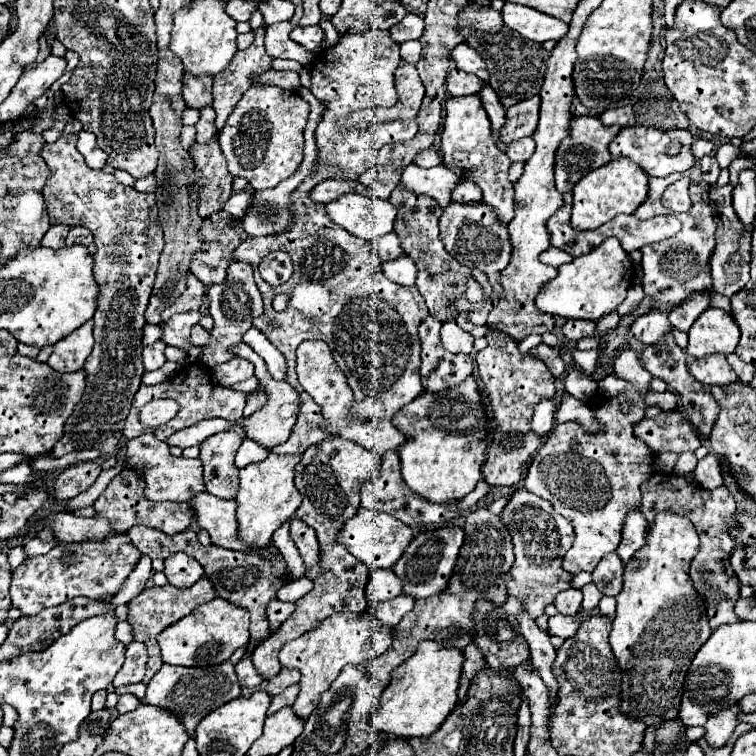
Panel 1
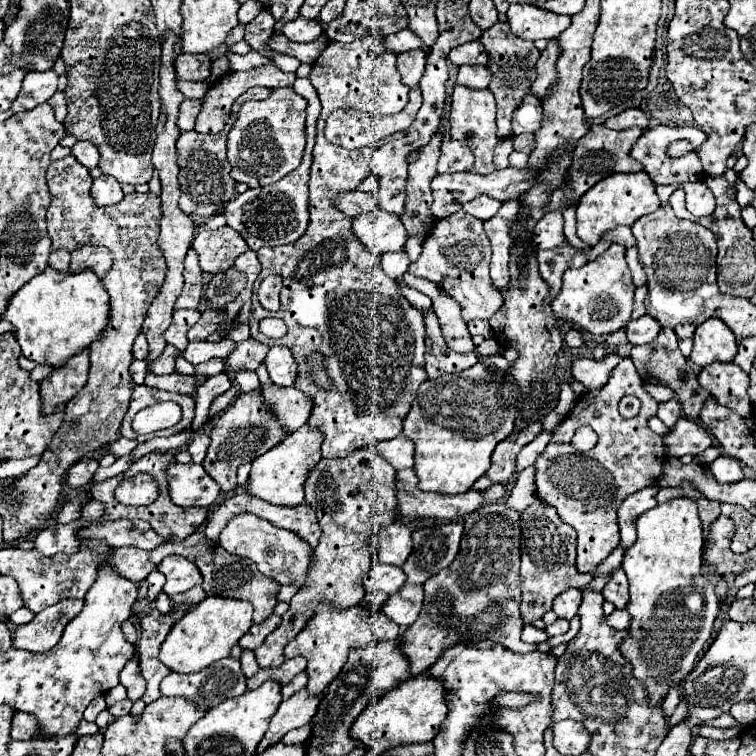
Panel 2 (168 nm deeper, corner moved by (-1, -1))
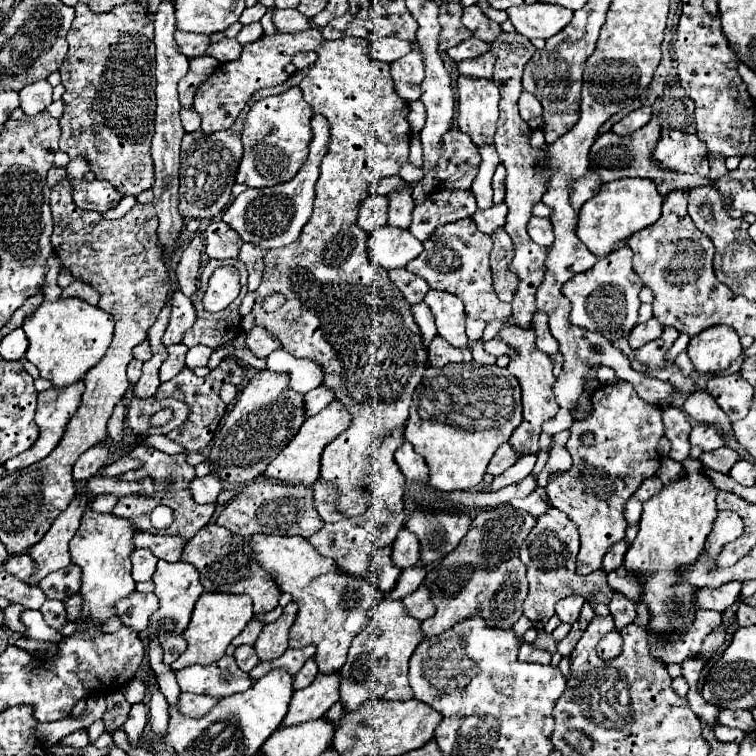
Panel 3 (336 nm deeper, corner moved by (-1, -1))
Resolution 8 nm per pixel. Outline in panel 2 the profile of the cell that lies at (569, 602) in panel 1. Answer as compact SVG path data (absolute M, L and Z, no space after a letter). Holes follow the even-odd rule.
M569 589L569 591L561 593L561 595L555 599L553 611L557 613L557 617L569 621L569 619L573 619L573 617L577 615L577 609L579 609L579 605L581 605L581 599L583 599L583 595L581 595L579 589Z

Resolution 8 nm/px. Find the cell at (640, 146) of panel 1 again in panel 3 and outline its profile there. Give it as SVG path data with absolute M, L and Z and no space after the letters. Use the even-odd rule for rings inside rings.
M663 131L653 149L653 159L663 171L709 175L707 145L697 135L685 131Z

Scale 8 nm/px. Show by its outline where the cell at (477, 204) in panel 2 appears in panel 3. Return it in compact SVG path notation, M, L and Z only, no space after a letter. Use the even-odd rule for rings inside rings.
M497 203L497 205L491 205L489 209L477 209L473 213L473 221L477 223L477 227L491 235L497 227L503 227L505 225L505 215L507 215L507 205L505 203Z

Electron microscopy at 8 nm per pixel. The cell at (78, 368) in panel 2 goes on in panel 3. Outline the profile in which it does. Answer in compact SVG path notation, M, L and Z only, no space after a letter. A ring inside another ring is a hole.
M81 379L75 381L75 383L71 383L71 385L67 385L67 387L51 387L51 389L39 393L39 403L37 403L37 413L35 413L35 423L39 425L39 431L41 431L41 433L39 433L39 439L35 441L33 447L29 447L27 451L23 451L23 453L19 453L17 457L9 459L9 461L3 465L3 467L7 469L7 473L13 473L13 471L17 471L17 469L25 469L25 467L29 467L29 465L33 465L33 463L45 459L45 457L57 447L57 443L61 441L61 435L63 435L63 429L65 429L67 421L71 419L71 415L73 415L73 413L77 411L77 407L79 407L81 395L83 395L83 381L81 381Z

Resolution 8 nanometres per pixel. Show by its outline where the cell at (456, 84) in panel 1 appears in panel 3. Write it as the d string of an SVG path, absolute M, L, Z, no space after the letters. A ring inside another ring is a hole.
M489 51L487 55L479 55L475 59L465 59L459 63L459 73L467 75L467 77L483 77L483 79L491 79L493 77L493 65L495 65L495 57Z

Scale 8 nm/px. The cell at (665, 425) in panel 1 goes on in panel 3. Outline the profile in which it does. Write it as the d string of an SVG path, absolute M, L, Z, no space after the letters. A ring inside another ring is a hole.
M695 425L691 429L691 435L689 435L689 443L695 447L701 447L703 451L713 451L713 449L719 449L725 445L725 439L719 431L715 431L715 427L709 427L709 425Z

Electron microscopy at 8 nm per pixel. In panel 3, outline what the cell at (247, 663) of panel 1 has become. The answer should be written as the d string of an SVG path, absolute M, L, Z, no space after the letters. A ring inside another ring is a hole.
M241 645L241 647L237 647L237 651L235 651L235 659L237 659L237 665L239 665L243 671L251 671L251 669L259 663L259 657L257 657L255 649L249 647L249 645Z

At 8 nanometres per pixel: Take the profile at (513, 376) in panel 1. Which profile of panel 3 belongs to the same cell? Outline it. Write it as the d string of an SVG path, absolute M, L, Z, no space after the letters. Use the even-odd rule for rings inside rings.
M503 443L503 445L495 451L495 455L493 455L493 459L491 459L489 467L487 467L487 473L491 473L491 475L501 475L501 473L503 473L505 469L509 469L517 459L519 459L519 451L515 453L515 447L513 447L511 443Z

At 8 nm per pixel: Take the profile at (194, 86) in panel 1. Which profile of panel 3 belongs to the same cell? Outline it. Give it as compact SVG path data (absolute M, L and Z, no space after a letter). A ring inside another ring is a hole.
M175 33L175 41L179 45L179 53L183 53L187 59L195 59L205 55L209 47L209 37L207 35L191 35L191 33Z

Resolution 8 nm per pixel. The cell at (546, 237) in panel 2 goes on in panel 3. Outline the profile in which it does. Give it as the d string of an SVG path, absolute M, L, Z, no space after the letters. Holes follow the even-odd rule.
M531 217L527 231L537 245L543 245L543 247L553 245L553 227L547 217Z

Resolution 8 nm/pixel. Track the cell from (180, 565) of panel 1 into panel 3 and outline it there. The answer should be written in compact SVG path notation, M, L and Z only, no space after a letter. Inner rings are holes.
M163 559L157 563L153 583L155 583L155 595L159 597L159 609L155 611L155 615L151 615L151 623L145 631L147 631L147 639L153 635L163 643L163 651L165 651L163 661L173 663L177 659L177 655L183 653L185 641L181 639L181 633L185 631L191 611L193 611L197 599L204 592L204 587L199 583L199 571L193 565L189 565L185 561L167 563Z

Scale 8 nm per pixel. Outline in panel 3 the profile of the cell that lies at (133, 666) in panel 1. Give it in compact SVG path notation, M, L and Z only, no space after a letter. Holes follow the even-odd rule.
M135 703L131 705L131 711L129 711L129 719L125 721L123 725L123 731L129 735L129 743L131 745L137 745L137 739L143 731L147 723L147 709L145 709L145 703Z

